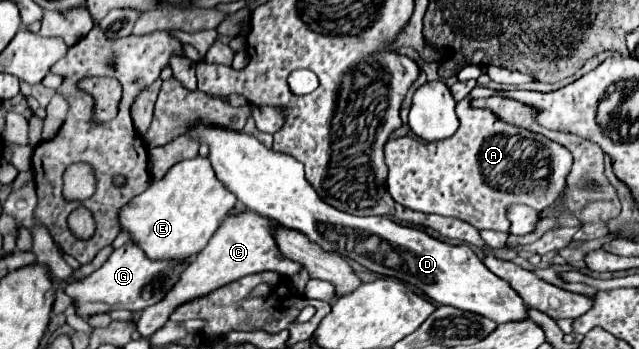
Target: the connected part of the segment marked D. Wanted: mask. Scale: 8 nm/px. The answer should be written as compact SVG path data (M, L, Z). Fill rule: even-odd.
M200 127L200 131L190 133L194 139L208 143L216 177L238 197L246 209L274 219L288 229L304 233L324 251L350 257L378 275L398 277L400 281L418 287L440 305L472 311L496 323L520 321L526 317L528 307L518 293L512 291L512 287L508 287L508 283L496 277L490 269L486 269L486 265L468 245L444 243L420 229L398 225L386 217L356 217L330 207L306 181L304 165L300 161L286 153L266 149L252 135L218 131L216 127Z

